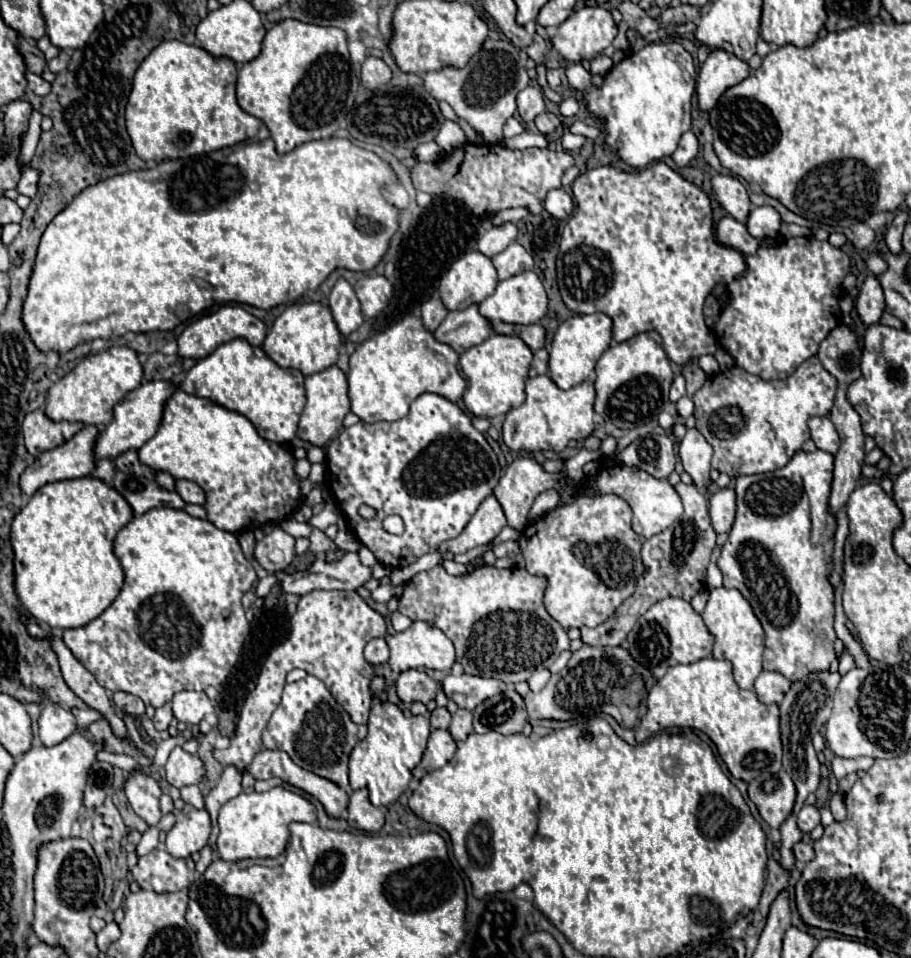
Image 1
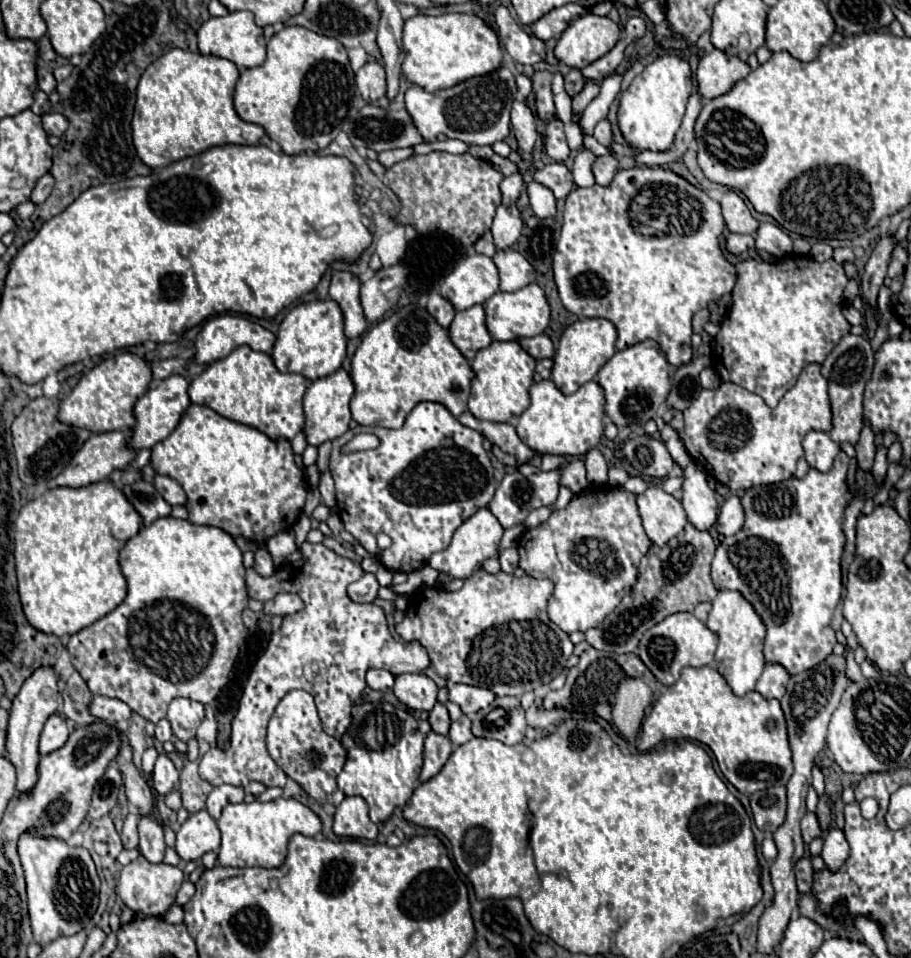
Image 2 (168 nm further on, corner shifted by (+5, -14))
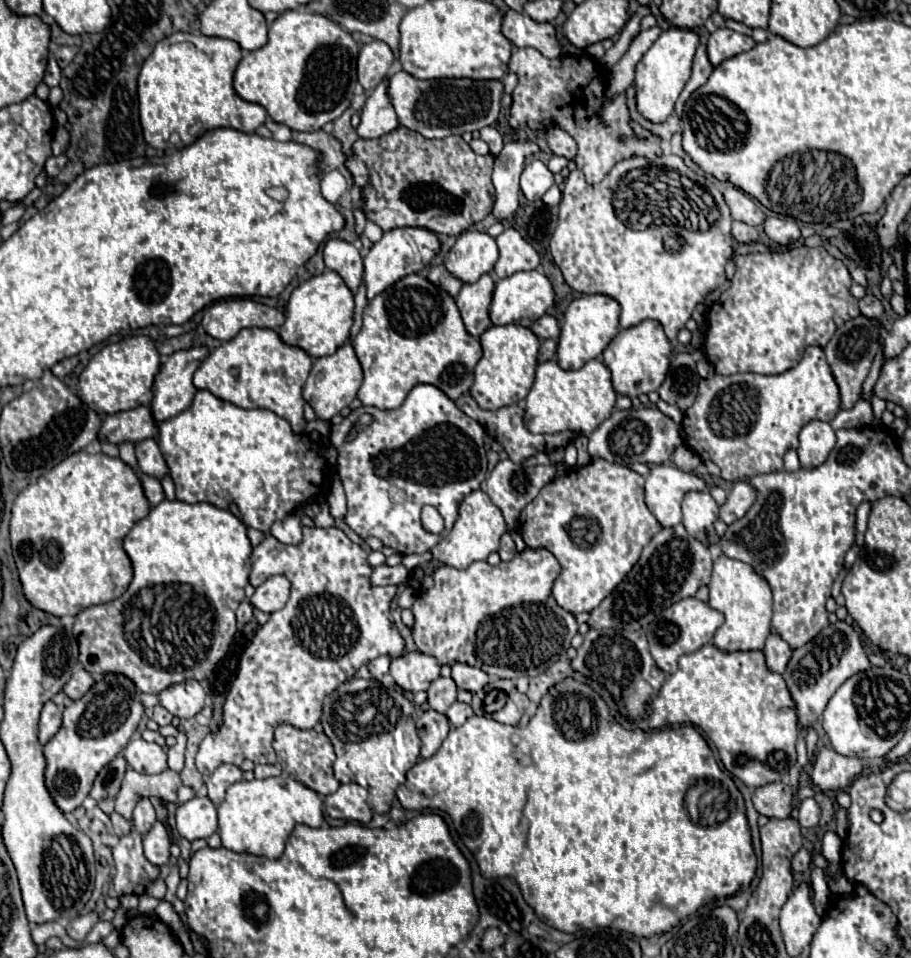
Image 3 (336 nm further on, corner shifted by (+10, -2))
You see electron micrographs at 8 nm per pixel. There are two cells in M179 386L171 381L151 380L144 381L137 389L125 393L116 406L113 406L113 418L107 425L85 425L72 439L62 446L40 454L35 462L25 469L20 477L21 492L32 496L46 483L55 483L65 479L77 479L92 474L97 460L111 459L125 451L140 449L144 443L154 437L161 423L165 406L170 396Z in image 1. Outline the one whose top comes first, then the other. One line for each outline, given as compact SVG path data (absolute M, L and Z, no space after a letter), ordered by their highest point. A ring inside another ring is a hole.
M151 380L144 381L137 389L125 393L116 406L113 406L113 418L102 427L101 434L93 446L93 456L97 460L111 459L123 454L125 451L140 449L144 443L154 437L161 423L165 406L170 396L179 386L171 381Z
M85 425L72 439L64 442L62 446L40 454L35 462L25 469L20 477L21 492L26 496L32 496L46 483L55 483L65 479L77 479L92 474L96 467L97 458L93 456L93 446L97 436L101 434L102 427Z

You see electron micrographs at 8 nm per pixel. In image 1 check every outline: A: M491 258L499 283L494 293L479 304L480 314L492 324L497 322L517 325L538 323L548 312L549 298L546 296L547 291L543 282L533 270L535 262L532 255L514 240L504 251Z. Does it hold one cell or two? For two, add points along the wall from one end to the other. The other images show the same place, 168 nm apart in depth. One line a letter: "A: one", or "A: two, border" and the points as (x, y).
A: two, border (532, 270), (524, 270), (499, 280)

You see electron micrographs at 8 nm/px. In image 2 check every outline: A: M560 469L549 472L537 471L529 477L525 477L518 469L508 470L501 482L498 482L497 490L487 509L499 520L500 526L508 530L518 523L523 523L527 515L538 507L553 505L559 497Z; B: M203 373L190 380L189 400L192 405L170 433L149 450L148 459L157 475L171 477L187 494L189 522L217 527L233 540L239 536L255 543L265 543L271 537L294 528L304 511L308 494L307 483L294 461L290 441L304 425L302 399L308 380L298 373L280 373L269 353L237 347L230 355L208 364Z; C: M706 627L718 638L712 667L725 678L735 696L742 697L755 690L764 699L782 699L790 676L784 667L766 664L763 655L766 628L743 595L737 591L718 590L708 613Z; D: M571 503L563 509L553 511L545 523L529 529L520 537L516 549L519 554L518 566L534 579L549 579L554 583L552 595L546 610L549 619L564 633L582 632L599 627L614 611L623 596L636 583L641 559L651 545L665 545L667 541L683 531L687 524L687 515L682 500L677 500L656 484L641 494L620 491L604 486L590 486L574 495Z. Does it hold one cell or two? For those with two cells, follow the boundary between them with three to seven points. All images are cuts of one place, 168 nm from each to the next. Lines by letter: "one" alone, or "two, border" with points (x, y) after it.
A: one
B: two, border (192, 404), (209, 406), (222, 416), (260, 430), (268, 438), (289, 442)
C: two, border (766, 664), (756, 680), (755, 689)
D: two, border (636, 494), (635, 506), (639, 515), (639, 521), (643, 532), (652, 544)

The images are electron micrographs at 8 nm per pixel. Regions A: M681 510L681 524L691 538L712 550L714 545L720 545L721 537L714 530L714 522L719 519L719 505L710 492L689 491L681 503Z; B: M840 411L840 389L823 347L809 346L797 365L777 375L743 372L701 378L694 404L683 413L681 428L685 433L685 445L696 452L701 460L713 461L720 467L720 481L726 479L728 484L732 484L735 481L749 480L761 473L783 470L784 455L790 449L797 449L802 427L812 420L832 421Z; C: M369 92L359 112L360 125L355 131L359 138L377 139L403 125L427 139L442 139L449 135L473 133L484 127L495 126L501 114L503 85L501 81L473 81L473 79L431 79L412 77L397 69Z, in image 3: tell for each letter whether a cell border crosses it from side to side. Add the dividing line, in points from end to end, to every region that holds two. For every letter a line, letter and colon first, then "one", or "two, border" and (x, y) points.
A: one
B: one
C: two, border (387, 80), (387, 97), (400, 124)

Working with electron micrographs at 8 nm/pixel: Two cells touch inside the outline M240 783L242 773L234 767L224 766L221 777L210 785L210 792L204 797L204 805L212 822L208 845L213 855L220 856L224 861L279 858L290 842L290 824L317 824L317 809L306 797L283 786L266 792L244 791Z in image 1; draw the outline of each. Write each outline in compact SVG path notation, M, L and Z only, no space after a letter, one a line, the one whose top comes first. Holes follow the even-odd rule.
M224 766L221 777L213 785L210 785L210 792L204 797L204 805L212 822L208 845L212 848L213 855L217 854L217 838L219 835L217 818L219 811L226 801L244 792L240 783L242 783L242 773L239 773L234 767Z
M283 786L273 787L266 792L244 791L226 801L219 811L216 855L224 861L279 858L290 842L290 824L317 824L316 813L317 809L311 801Z

